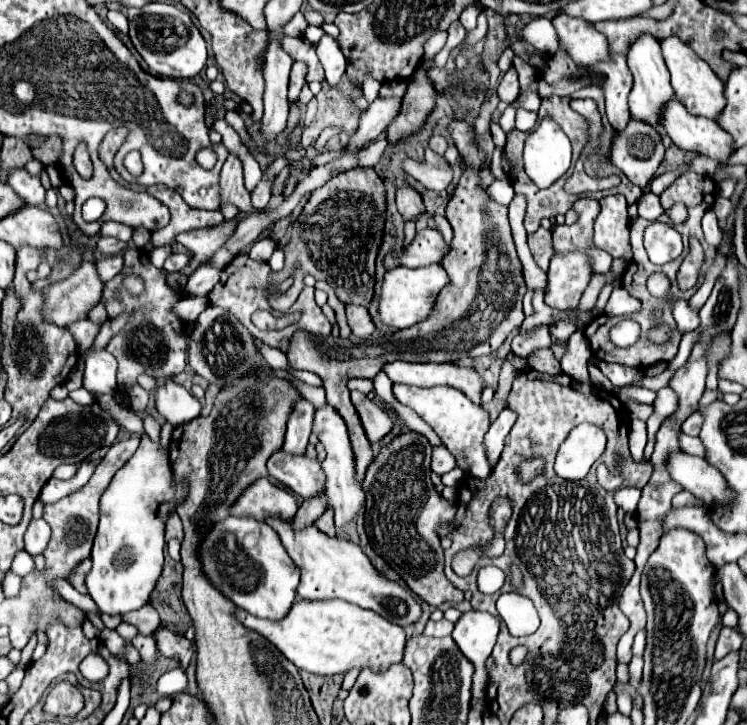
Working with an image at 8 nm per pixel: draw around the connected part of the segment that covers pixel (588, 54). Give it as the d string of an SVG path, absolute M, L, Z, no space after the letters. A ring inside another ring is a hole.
M559 12L551 18L551 22L559 36L559 48L565 48L577 66L591 68L593 64L609 60L609 44L605 34L597 32L587 20Z

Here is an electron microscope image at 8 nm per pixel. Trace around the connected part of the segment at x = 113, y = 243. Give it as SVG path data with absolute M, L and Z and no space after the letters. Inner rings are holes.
M105 236L105 238L99 240L99 248L101 248L105 254L121 254L121 252L127 248L127 244L121 242L121 240L117 240L117 238Z

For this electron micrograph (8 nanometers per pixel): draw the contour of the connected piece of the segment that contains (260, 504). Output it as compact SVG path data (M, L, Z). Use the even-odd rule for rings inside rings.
M267 478L253 482L231 508L233 516L251 516L265 522L269 516L279 516L279 520L291 520L297 514L297 498L273 486Z

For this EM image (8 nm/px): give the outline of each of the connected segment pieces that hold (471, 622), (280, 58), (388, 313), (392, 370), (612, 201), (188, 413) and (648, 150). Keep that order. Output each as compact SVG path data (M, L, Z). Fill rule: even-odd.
M465 612L453 630L453 640L467 660L471 660L473 672L473 698L485 698L487 688L487 668L485 662L497 642L499 618L487 612Z
M269 44L269 52L265 54L263 78L265 78L265 112L261 118L261 136L265 142L277 140L277 136L285 130L287 124L287 84L289 72L293 66L293 58L281 50L279 44Z
M423 266L423 268L393 268L385 274L383 286L381 286L381 302L379 302L379 314L381 320L389 326L395 326L397 330L403 328L411 328L417 322L423 322L425 318L429 318L429 314L435 308L437 296L441 292L441 288L445 288L449 284L449 276L447 272L439 266Z
M391 362L383 366L383 372L395 384L409 384L417 388L433 386L453 386L461 390L473 404L481 404L481 392L485 382L481 374L473 368L463 368L457 364L411 364L411 362Z
M609 194L599 200L601 212L595 220L595 246L613 258L631 258L628 205L622 194Z
M173 380L159 382L155 390L155 406L171 426L181 426L201 414L201 404L197 398Z
M629 120L627 128L617 134L611 146L611 164L621 168L641 190L651 182L663 156L661 136L649 124L637 120Z

